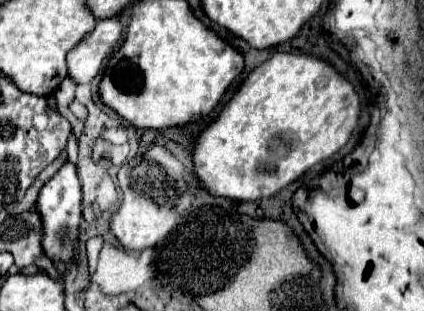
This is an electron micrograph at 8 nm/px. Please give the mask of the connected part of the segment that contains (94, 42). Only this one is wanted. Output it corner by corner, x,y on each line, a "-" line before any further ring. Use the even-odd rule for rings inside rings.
118,17
100,21
96,29
68,53
66,57
68,77
74,83
92,81
98,75
104,59
116,49
120,35
122,35
122,21

